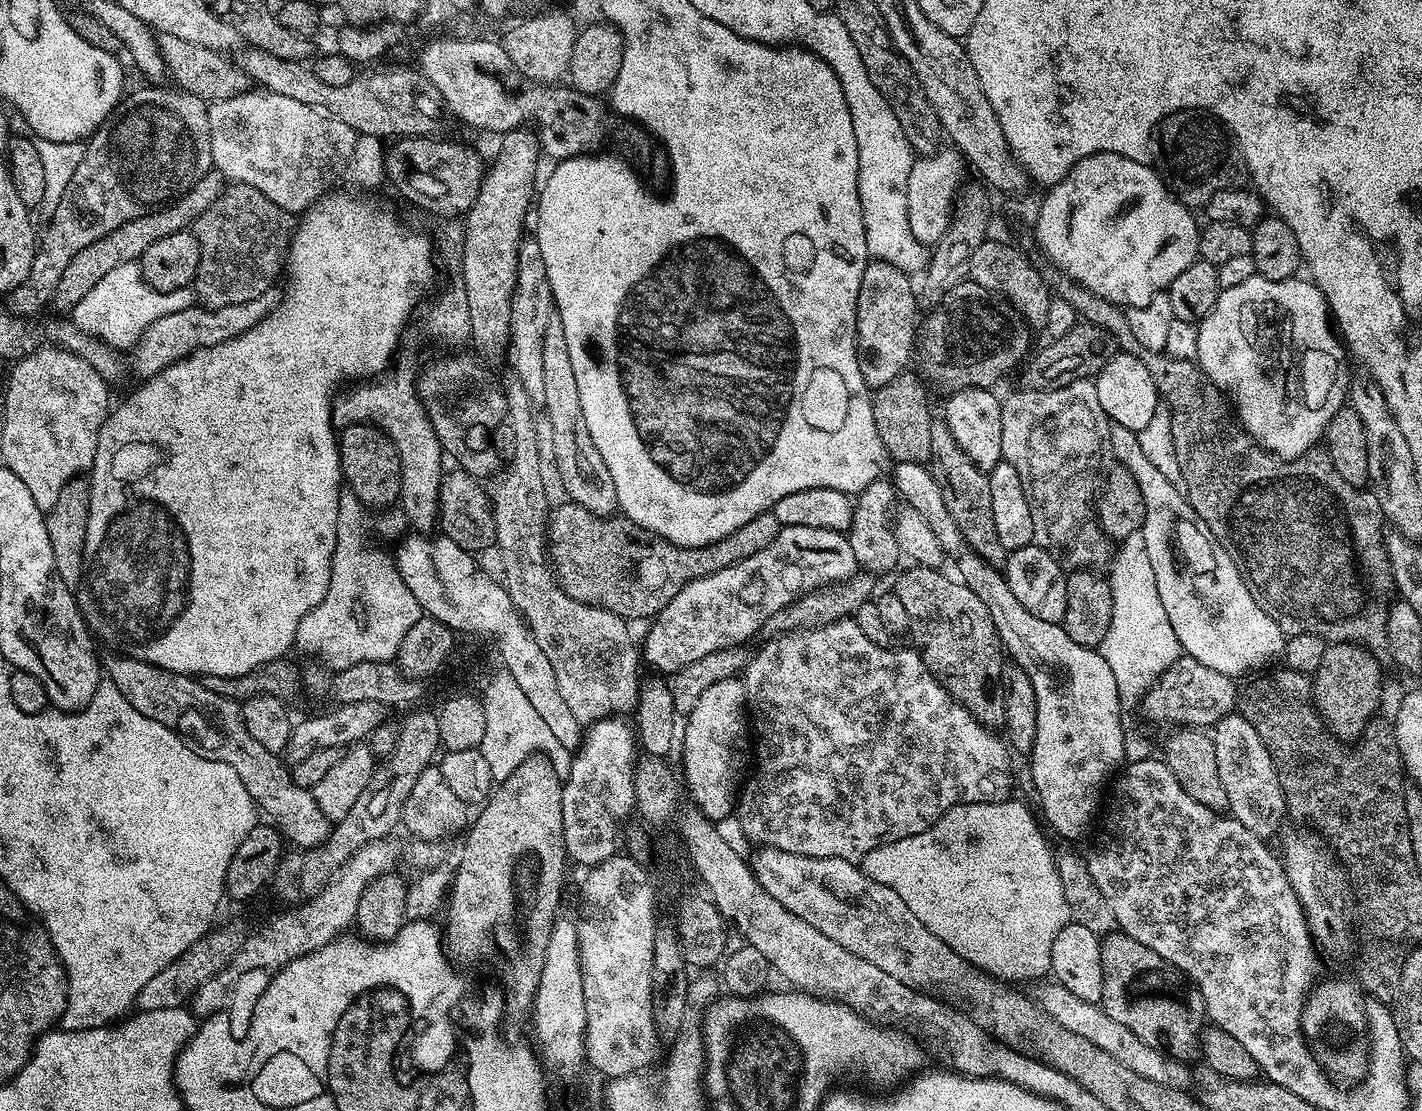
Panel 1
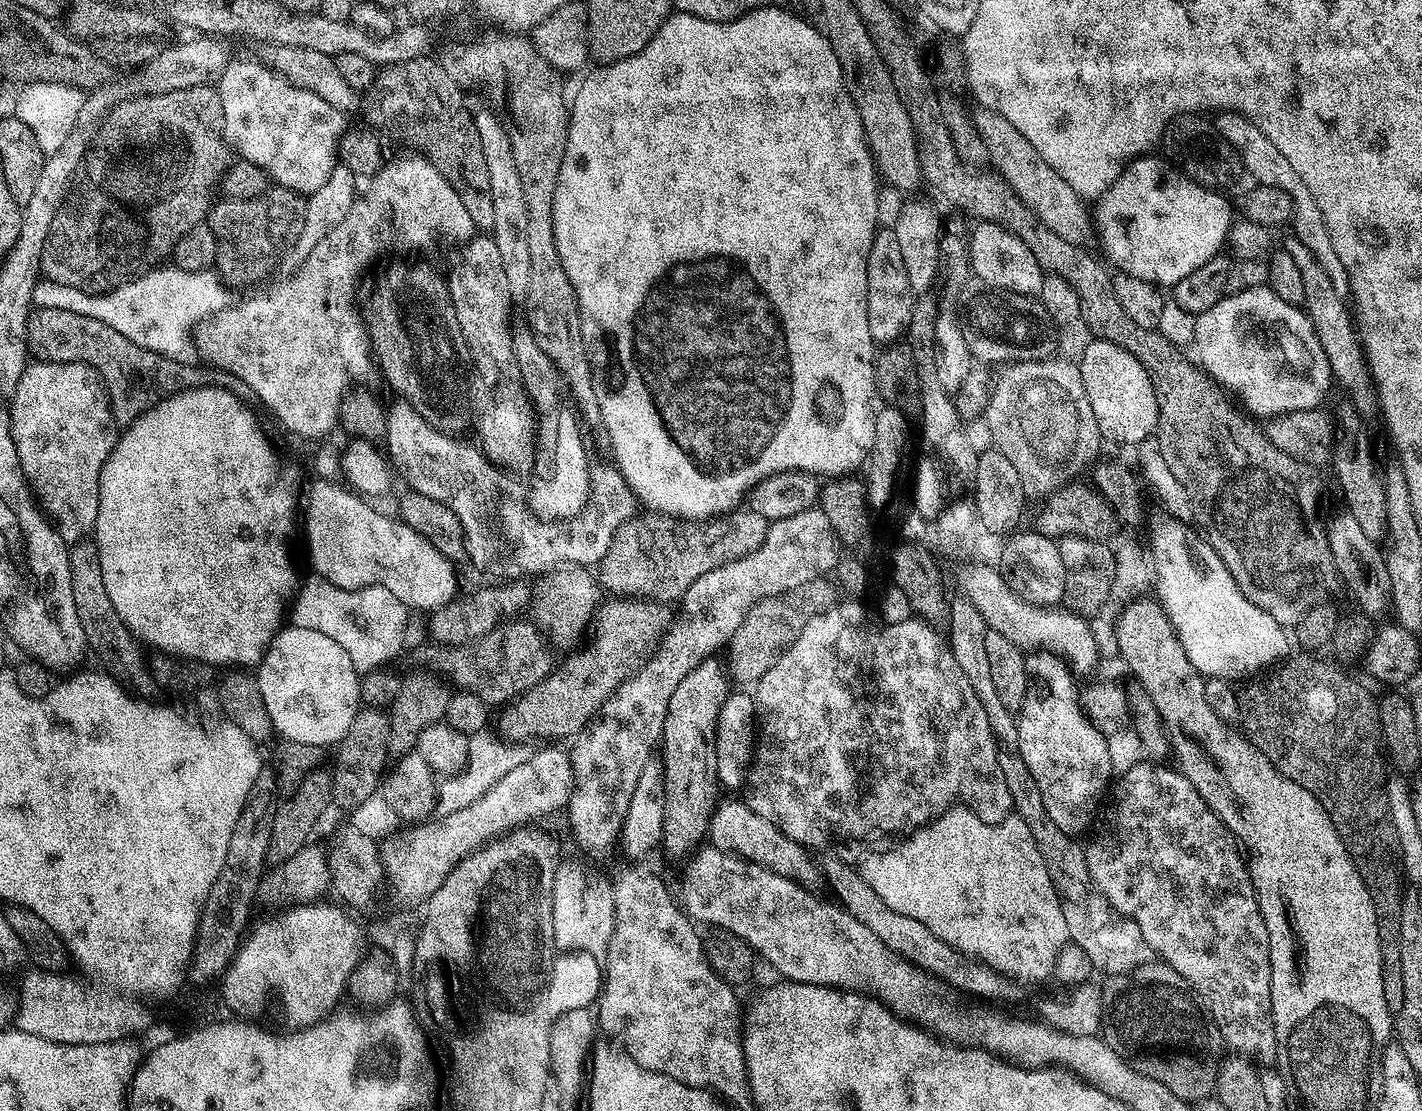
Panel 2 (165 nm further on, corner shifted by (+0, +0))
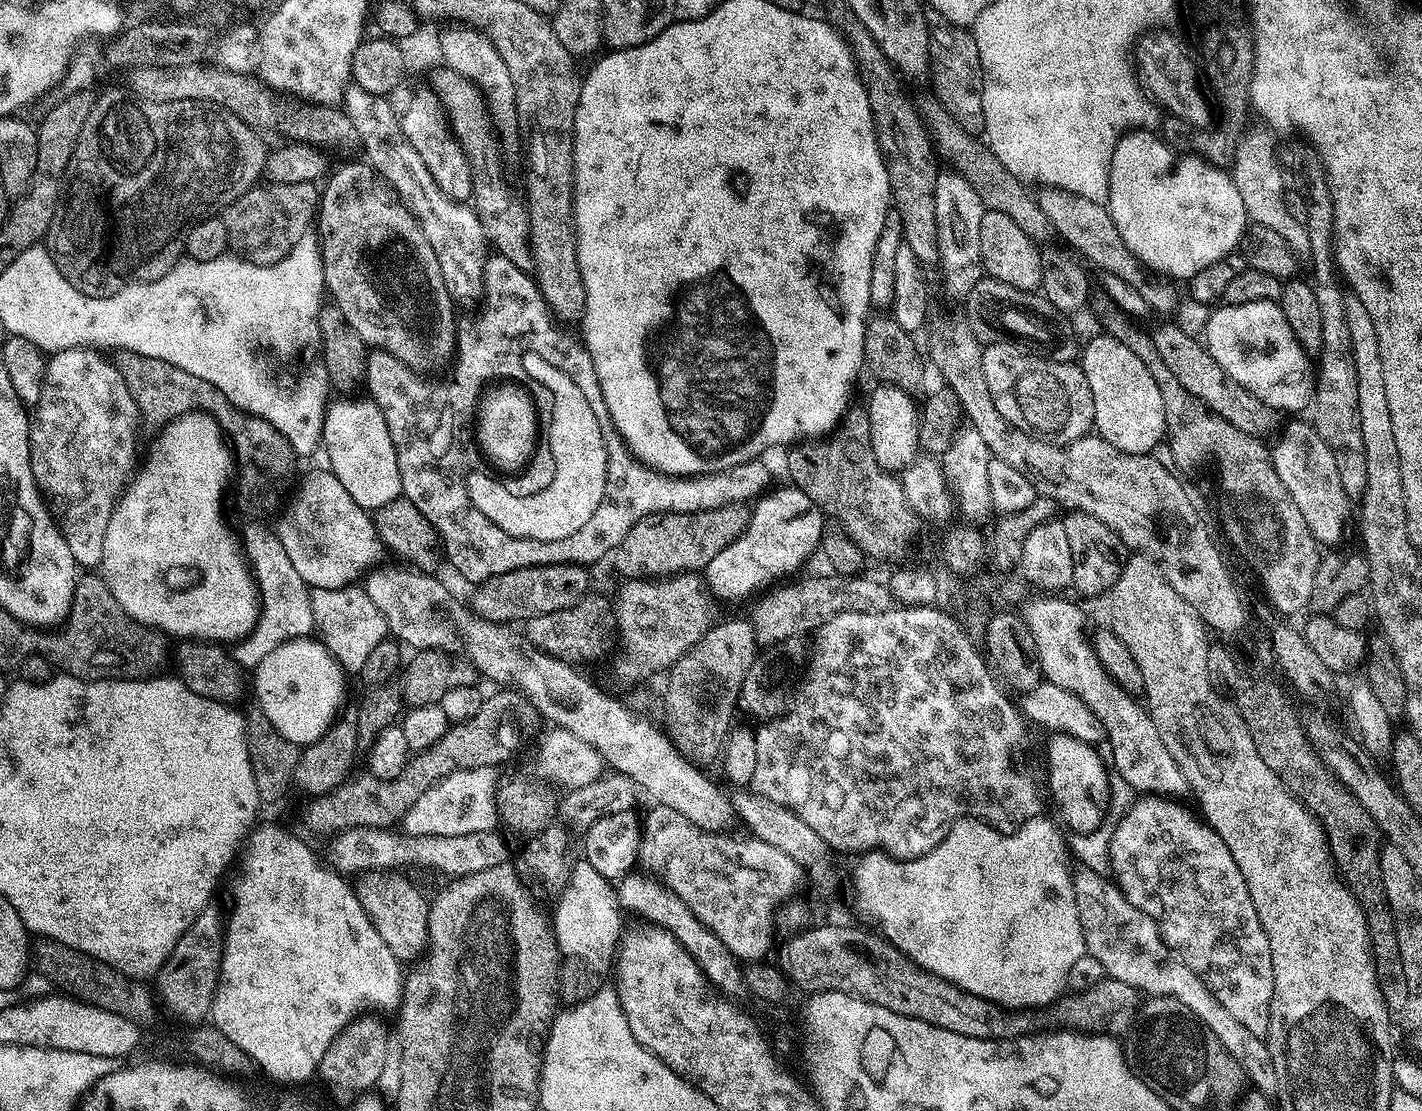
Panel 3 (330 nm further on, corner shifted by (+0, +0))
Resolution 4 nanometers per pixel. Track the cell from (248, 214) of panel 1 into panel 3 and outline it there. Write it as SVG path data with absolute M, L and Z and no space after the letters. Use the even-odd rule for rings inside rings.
M310 182L257 184L222 213L229 245L255 264L277 264L300 238L309 235L318 215L320 193L321 189Z

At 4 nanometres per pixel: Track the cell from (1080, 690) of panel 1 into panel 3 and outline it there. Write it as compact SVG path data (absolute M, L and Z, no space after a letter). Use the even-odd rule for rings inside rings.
M1056 734L1051 737L1052 740L1052 749L1049 750L1048 752L1048 786L1052 790L1052 800L1054 803L1056 803L1056 808L1058 811L1060 811L1060 816L1059 819L1063 821L1062 819L1065 820L1066 823L1069 824L1071 831L1073 833L1086 833L1086 832L1092 832L1096 829L1099 829L1101 825L1103 825L1105 822L1104 820L1104 811L1107 810L1108 808L1108 772L1109 769L1106 767L1104 769L1104 764L1102 761L1100 761L1099 756L1096 754L1095 751L1097 749L1095 747L1089 746L1087 744L1083 744L1078 740L1074 740L1070 736L1065 736L1061 734Z

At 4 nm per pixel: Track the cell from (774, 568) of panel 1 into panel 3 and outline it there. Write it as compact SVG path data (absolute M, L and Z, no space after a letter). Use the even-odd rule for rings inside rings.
M794 486L787 487L773 487L765 491L751 505L744 533L734 542L730 542L730 546L726 546L722 554L717 554L714 562L708 564L708 587L721 601L738 600L762 584L796 571L811 558L812 551L816 552L820 548L826 523L824 513L817 504L810 502L810 498L806 498L802 490Z

